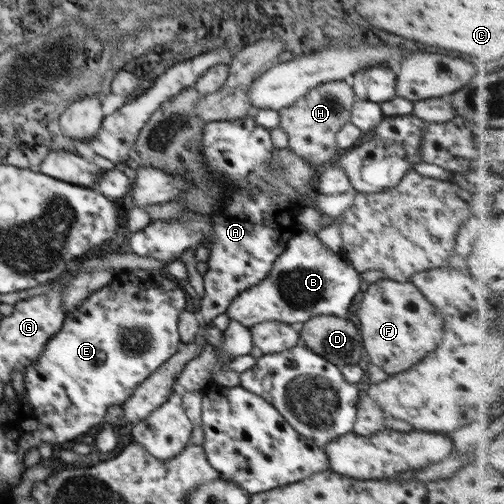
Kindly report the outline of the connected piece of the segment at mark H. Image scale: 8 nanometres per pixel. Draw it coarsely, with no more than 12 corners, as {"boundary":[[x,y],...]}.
{"boundary":[[350,81],[318,84],[281,108],[288,150],[324,166],[351,122]]}

